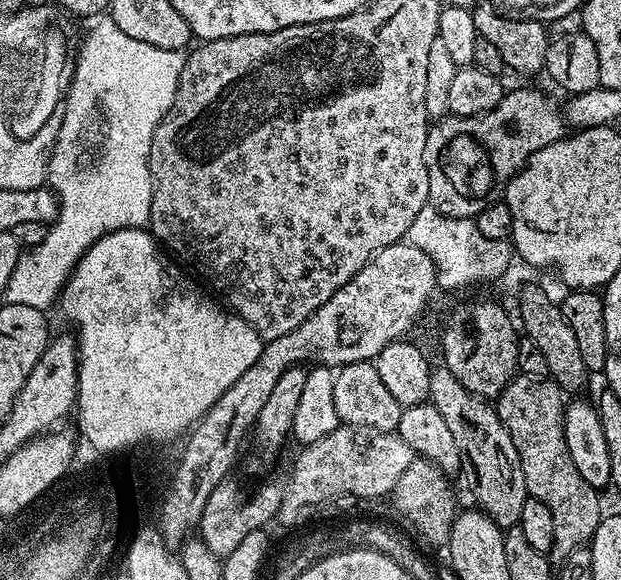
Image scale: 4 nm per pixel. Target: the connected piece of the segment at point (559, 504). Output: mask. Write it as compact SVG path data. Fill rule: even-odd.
M523 375L513 377L512 382L495 398L494 408L506 431L512 436L512 442L520 456L528 496L550 507L550 516L554 519L550 557L556 562L566 560L575 549L580 549L583 545L585 548L591 542L602 520L601 494L582 479L567 453L566 438L563 435L565 394L555 381L543 380Z

